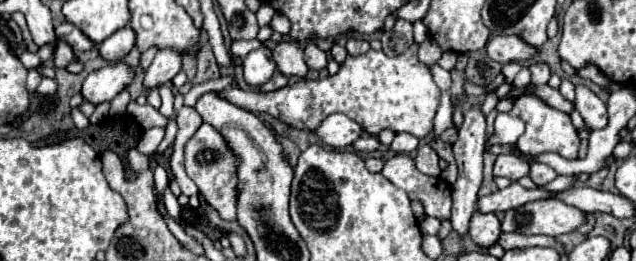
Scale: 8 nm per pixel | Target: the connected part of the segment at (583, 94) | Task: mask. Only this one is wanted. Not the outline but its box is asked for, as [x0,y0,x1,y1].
[574,87,608,129]

